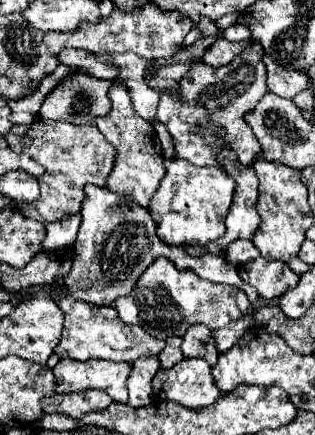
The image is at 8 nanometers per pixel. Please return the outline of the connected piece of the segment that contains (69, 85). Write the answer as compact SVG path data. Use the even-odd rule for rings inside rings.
M85 74L65 78L63 84L59 84L45 98L45 102L41 106L41 118L65 120L65 122L71 122L71 124L95 124L95 118L105 116L111 110L111 100L107 98L107 92L113 84L115 84L115 80L99 80L99 78L85 76Z

